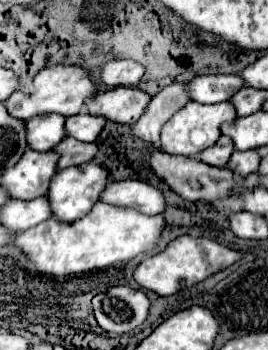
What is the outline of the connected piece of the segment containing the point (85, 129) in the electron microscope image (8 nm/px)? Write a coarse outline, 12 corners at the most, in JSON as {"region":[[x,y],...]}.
{"region":[[88,112],[66,118],[66,132],[94,142],[106,118]]}

